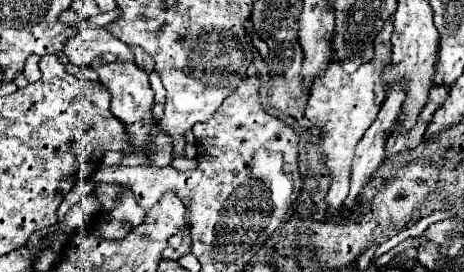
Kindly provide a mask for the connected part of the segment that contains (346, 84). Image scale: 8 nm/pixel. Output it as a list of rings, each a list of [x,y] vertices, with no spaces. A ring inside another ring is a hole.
[[[393,20],[385,22],[383,30],[375,36],[373,58],[369,62],[361,64],[353,74],[347,74],[343,70],[341,60],[333,54],[325,72],[313,80],[305,114],[323,132],[321,152],[327,158],[327,168],[333,178],[333,184],[325,198],[331,210],[339,210],[339,206],[345,202],[345,198],[349,194],[349,186],[351,186],[351,164],[355,158],[355,148],[383,106],[387,86],[381,76],[383,76],[385,66],[391,66],[391,54],[393,54],[391,52],[391,34],[393,34]]]

